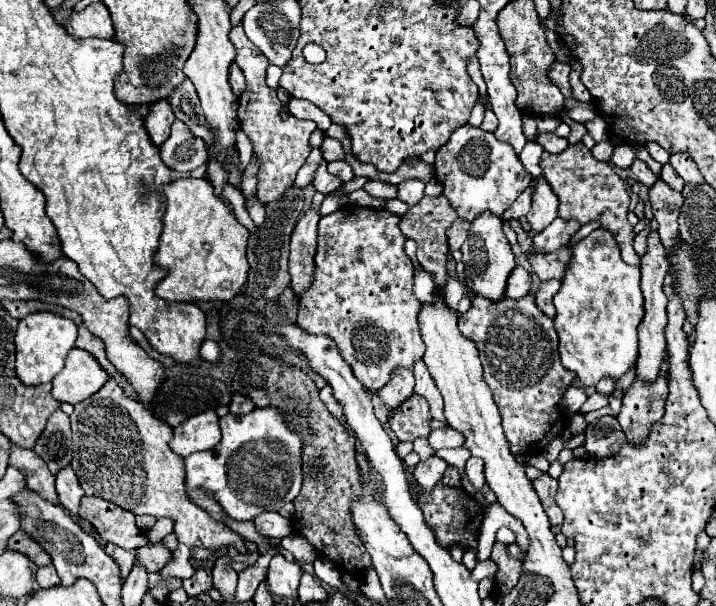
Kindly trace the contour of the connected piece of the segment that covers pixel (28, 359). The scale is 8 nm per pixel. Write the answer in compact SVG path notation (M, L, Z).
M35 311L19 321L15 333L15 371L25 385L41 385L53 381L53 377L63 369L69 349L75 345L77 325L71 319L65 319L51 311Z

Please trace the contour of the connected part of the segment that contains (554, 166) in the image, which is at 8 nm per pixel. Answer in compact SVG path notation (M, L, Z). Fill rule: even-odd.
M583 143L569 145L563 153L541 159L539 165L543 169L543 177L549 181L551 189L559 197L559 217L565 221L577 219L579 223L601 221L603 229L611 231L613 235L619 233L619 247L623 261L637 267L641 257L633 249L635 233L627 221L629 193L625 189L625 181L613 171L613 167L609 163L597 161Z

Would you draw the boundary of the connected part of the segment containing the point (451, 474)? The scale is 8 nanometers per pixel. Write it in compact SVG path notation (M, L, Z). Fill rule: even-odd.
M449 467L447 471L445 471L445 475L443 475L443 479L441 479L441 483L443 485L449 485L449 487L459 487L461 485L461 475L459 475L459 469L457 467Z

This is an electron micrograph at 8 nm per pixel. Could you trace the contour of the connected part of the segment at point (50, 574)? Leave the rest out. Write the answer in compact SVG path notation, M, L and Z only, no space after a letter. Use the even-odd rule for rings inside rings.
M53 565L41 567L37 571L37 587L39 589L49 589L49 587L55 587L55 585L59 585L59 575L55 573L55 567Z

